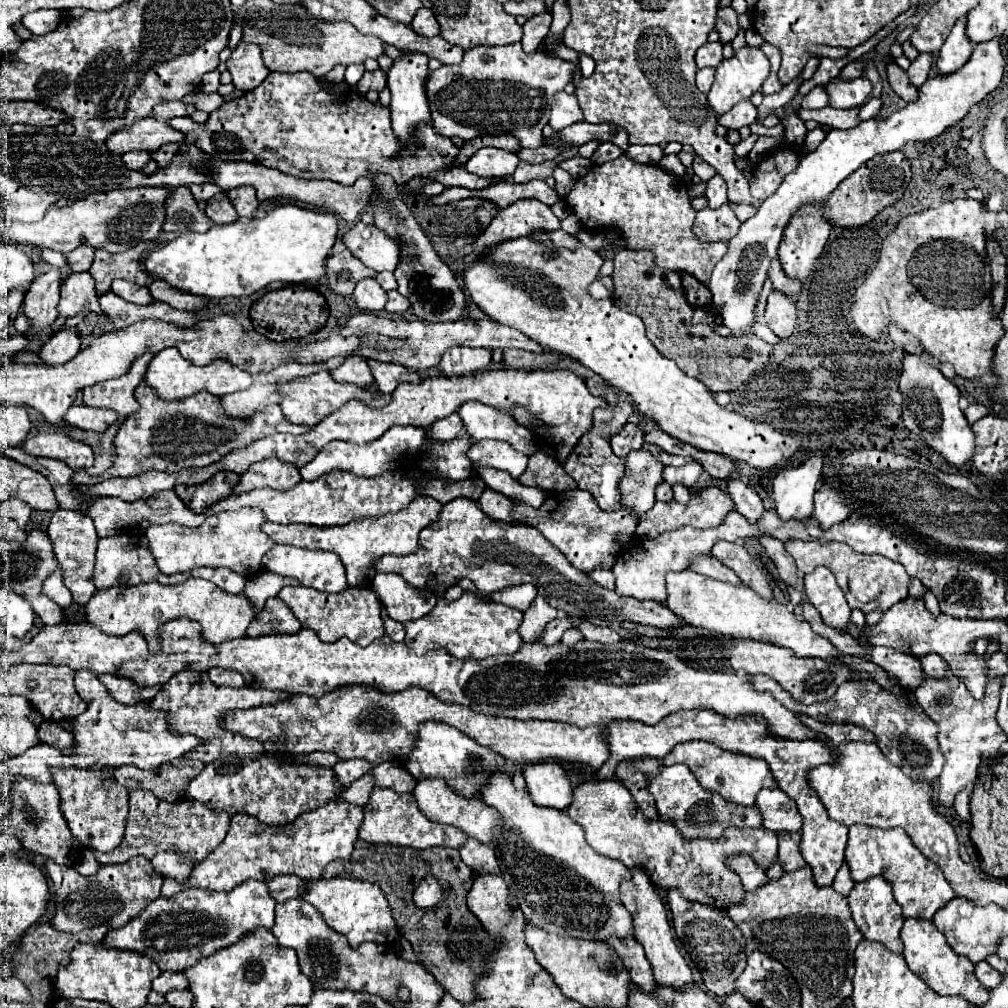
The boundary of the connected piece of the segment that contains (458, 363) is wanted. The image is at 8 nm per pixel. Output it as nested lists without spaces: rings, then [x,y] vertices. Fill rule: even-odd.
[[[450,347],[440,361],[440,371],[446,375],[466,375],[480,371],[492,359],[490,349],[472,349],[472,347]]]

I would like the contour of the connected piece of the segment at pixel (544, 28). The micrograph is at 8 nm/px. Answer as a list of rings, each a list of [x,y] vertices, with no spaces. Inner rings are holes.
[[[548,9],[542,11],[540,15],[528,19],[528,21],[524,23],[522,47],[524,47],[526,53],[534,53],[534,51],[540,47],[542,39],[544,39],[544,37],[548,35],[548,31],[550,31],[550,23],[552,23],[552,13],[550,13]]]

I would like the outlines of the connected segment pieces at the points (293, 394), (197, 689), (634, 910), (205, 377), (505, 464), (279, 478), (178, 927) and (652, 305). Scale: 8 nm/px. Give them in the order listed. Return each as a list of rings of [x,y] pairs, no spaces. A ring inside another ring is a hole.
[[[320,371],[316,375],[310,375],[308,379],[300,379],[300,381],[296,379],[292,383],[280,383],[280,395],[282,395],[280,407],[286,415],[286,419],[292,423],[302,423],[302,425],[320,423],[326,415],[332,415],[334,411],[338,411],[338,407],[342,407],[350,399],[358,399],[358,401],[366,403],[368,407],[384,407],[390,401],[390,395],[370,393],[370,391],[354,387],[350,383],[338,383],[332,379],[332,375],[328,371]]]
[[[180,671],[174,675],[166,685],[160,687],[156,697],[150,701],[152,709],[162,709],[168,715],[170,731],[180,733],[180,735],[196,735],[202,739],[202,747],[190,751],[190,755],[184,755],[188,759],[200,759],[204,763],[212,763],[218,757],[224,755],[238,755],[238,757],[256,757],[264,753],[262,743],[256,743],[254,739],[246,739],[242,735],[234,735],[226,729],[220,727],[220,719],[226,711],[236,711],[236,709],[248,709],[248,707],[260,707],[260,705],[270,705],[270,703],[280,703],[288,699],[288,693],[282,691],[268,691],[268,689],[250,689],[250,687],[222,687],[214,685],[208,679],[208,673],[198,673],[198,671]]]
[[[634,867],[630,871],[632,871],[632,879],[622,883],[622,903],[632,915],[634,937],[644,947],[644,953],[646,953],[646,959],[650,961],[650,965],[652,965],[656,983],[658,985],[668,985],[668,987],[684,987],[684,985],[692,983],[694,981],[692,971],[686,965],[684,957],[680,955],[680,951],[674,943],[664,901],[658,895],[654,883],[650,881],[650,875],[646,871],[642,871],[642,867]]]
[[[170,347],[170,349],[162,349],[148,365],[148,371],[144,375],[144,381],[156,389],[158,397],[166,399],[166,401],[172,401],[172,399],[184,399],[184,397],[190,397],[198,391],[208,391],[216,397],[222,397],[222,395],[228,395],[228,393],[234,393],[234,391],[240,391],[240,389],[246,389],[250,383],[252,383],[252,375],[242,371],[240,367],[232,365],[228,359],[214,359],[212,363],[204,365],[204,367],[196,367],[192,365],[190,361],[186,361],[178,349]]]
[[[478,441],[476,445],[470,447],[468,459],[472,463],[490,465],[490,467],[508,471],[514,479],[518,479],[524,473],[528,463],[528,457],[516,451],[506,441]]]
[[[264,459],[260,463],[254,463],[254,467],[250,467],[242,475],[234,493],[246,493],[252,489],[262,489],[262,487],[286,491],[286,489],[292,489],[300,481],[302,481],[300,469],[294,467],[292,463],[282,463],[280,459]]]
[[[254,879],[238,885],[228,893],[186,889],[174,897],[158,897],[140,917],[128,921],[126,927],[112,929],[102,943],[116,949],[132,949],[146,955],[150,953],[156,963],[168,961],[168,971],[184,971],[198,959],[208,957],[226,945],[234,945],[238,939],[260,927],[272,929],[274,907],[276,901],[270,897],[266,883]],[[156,947],[168,947],[168,951]]]
[[[620,249],[614,257],[614,303],[638,317],[646,325],[646,337],[652,345],[672,359],[686,375],[702,381],[712,391],[734,391],[742,385],[750,371],[764,367],[770,359],[772,345],[760,341],[758,337],[728,339],[714,333],[706,323],[692,323],[692,307],[686,299],[682,279],[676,271],[662,271],[654,267],[654,257],[650,251],[630,251]],[[736,353],[736,355],[732,355]]]

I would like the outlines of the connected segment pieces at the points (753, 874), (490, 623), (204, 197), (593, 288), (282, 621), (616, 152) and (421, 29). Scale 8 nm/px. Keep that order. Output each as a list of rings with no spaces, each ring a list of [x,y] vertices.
[[[740,853],[740,855],[734,855],[734,857],[726,859],[726,865],[734,873],[740,875],[746,891],[756,891],[760,885],[764,885],[768,881],[768,877],[764,875],[764,869],[758,867],[754,863],[754,859],[750,859],[750,855],[746,855],[746,853]]]
[[[462,593],[460,599],[452,603],[444,603],[442,599],[422,619],[408,621],[404,625],[406,639],[404,643],[416,651],[416,655],[424,655],[430,649],[448,649],[458,659],[486,659],[494,655],[514,653],[518,651],[522,639],[518,635],[518,625],[522,621],[522,611],[506,607],[502,603],[482,601],[474,593]]]
[[[206,183],[206,185],[192,185],[190,187],[190,191],[192,191],[192,195],[194,195],[194,199],[200,203],[200,201],[208,201],[208,199],[212,199],[214,195],[218,195],[218,193],[222,193],[222,189],[220,187],[214,187],[214,183]]]
[[[596,279],[594,283],[588,285],[588,293],[592,299],[608,299],[608,289],[602,285],[600,279]]]
[[[272,597],[266,601],[260,615],[252,619],[252,623],[246,629],[246,635],[260,637],[260,635],[272,635],[272,633],[298,633],[300,623],[294,619],[292,611],[278,599]]]
[[[600,143],[598,145],[598,149],[594,151],[594,155],[592,155],[592,163],[594,165],[602,165],[604,161],[612,161],[612,159],[618,159],[622,155],[622,149],[618,147],[618,145],[614,145],[614,143]]]
[[[420,9],[412,21],[412,29],[418,33],[418,35],[424,35],[424,37],[436,37],[440,35],[440,25],[438,21],[434,19],[434,13],[430,9]]]

